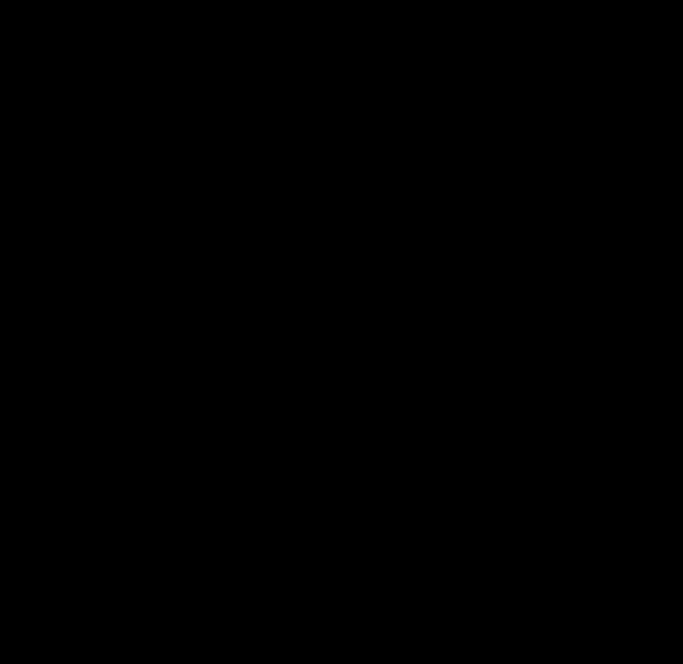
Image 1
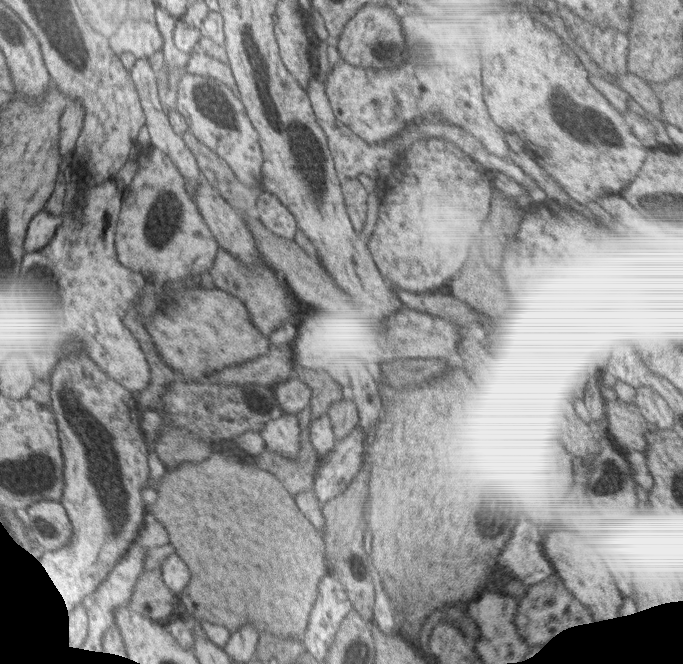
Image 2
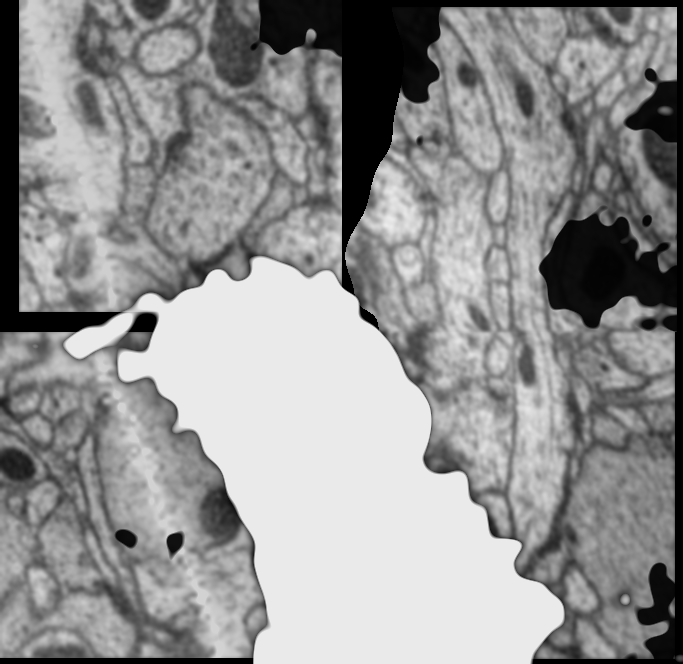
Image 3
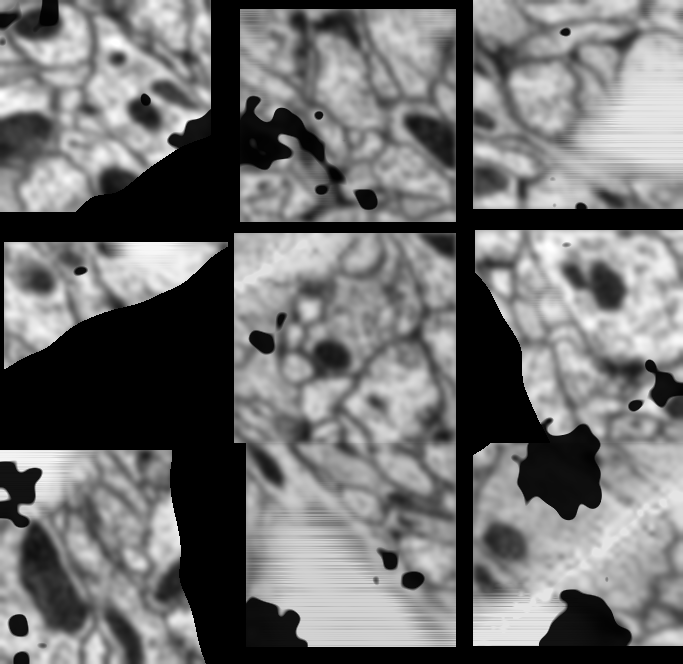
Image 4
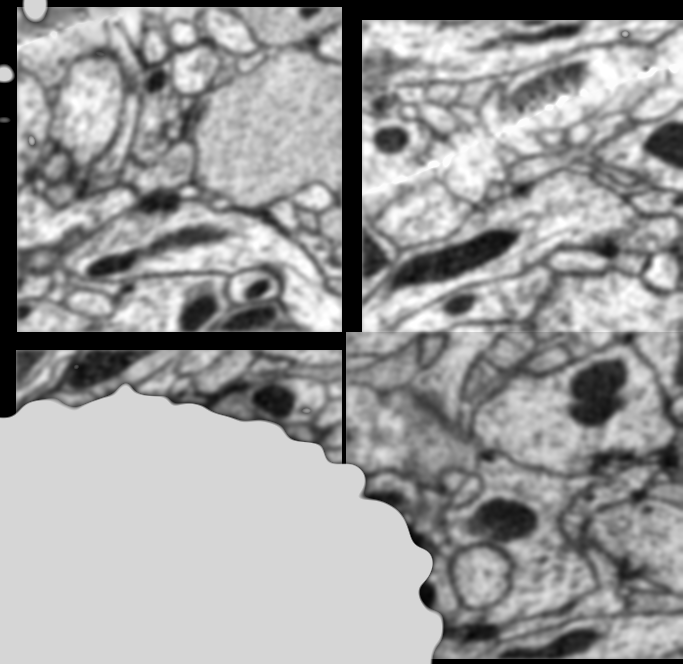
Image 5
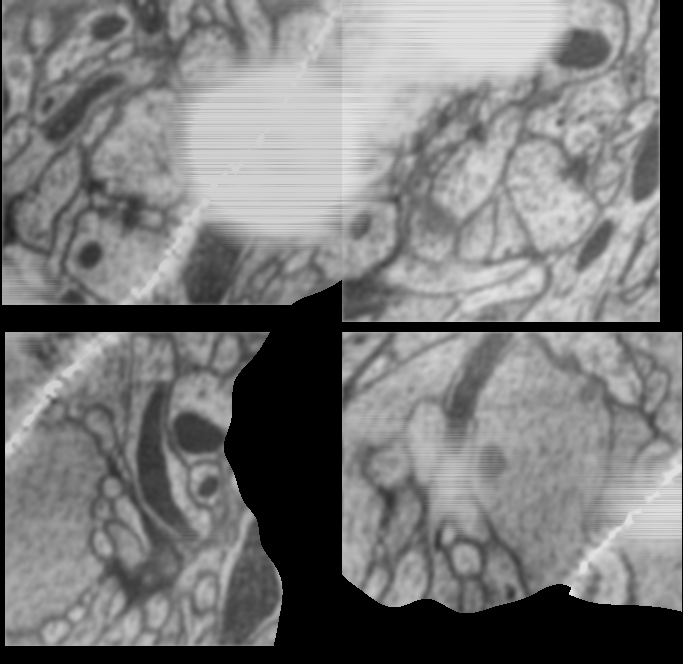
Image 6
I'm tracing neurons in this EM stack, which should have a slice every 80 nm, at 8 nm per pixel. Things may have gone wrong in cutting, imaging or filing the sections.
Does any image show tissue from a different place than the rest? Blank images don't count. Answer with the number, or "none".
none

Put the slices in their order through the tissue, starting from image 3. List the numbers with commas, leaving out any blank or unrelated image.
3, 5, 2, 4, 6

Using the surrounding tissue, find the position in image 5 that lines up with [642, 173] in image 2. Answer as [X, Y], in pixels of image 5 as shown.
[650, 363]

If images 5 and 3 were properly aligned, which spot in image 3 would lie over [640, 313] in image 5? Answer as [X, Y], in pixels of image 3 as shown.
[470, 247]

